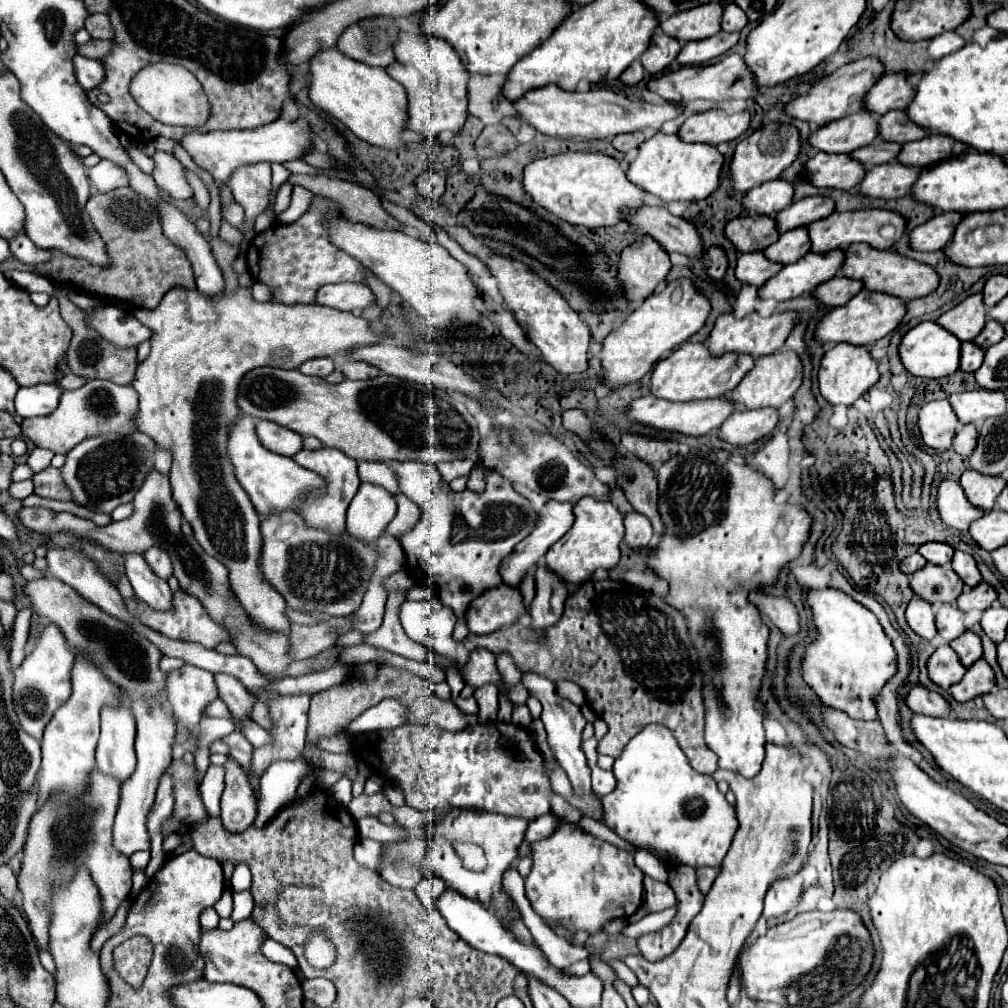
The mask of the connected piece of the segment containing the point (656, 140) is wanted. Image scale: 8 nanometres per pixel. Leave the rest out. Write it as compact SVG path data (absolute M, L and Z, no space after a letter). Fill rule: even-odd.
M656 132L640 144L638 158L630 162L626 174L628 180L662 200L702 200L720 186L722 166L724 156L714 144L688 144L676 134Z

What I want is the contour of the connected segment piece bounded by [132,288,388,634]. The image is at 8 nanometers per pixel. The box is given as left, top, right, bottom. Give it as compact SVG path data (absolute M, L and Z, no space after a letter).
M172 288L162 298L158 308L136 308L134 316L152 330L152 352L142 364L138 364L136 376L132 380L134 390L140 394L140 406L134 416L134 424L140 432L154 438L160 448L172 454L172 496L178 508L184 508L184 518L190 522L194 538L200 542L200 546L228 568L232 590L236 592L236 598L250 616L252 624L266 632L288 634L290 620L286 616L286 602L274 588L264 584L258 570L258 556L262 546L260 518L252 508L248 494L240 488L226 452L230 422L236 420L236 416L240 414L240 408L236 404L236 390L242 376L256 366L278 366L284 370L292 370L310 358L334 358L340 356L344 348L378 344L380 340L388 338L388 332L376 330L372 322L354 316L352 312L332 310L328 306L284 306L272 302L256 302L252 300L248 288L224 292L218 298L202 296L198 290L188 292L184 288Z

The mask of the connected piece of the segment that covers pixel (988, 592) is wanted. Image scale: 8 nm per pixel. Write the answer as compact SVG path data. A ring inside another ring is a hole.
M980 582L974 588L968 588L960 594L958 598L958 608L962 612L970 612L970 610L986 610L992 606L992 602L998 600L998 592L994 586Z

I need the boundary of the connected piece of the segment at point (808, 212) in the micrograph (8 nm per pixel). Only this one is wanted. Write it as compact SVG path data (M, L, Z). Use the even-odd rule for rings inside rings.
M806 196L802 200L792 202L784 212L776 214L780 234L798 226L808 226L824 216L830 216L836 210L836 204L828 196Z

